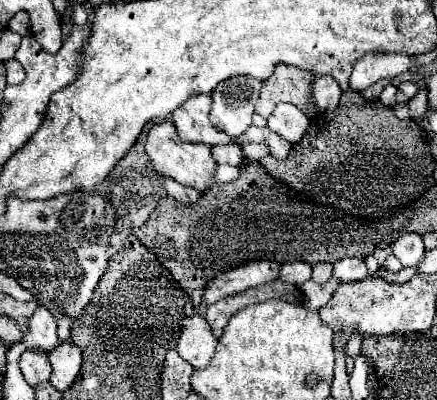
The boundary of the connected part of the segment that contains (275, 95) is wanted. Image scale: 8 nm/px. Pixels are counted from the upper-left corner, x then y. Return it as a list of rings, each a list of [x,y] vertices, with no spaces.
[[[280,64],[264,84],[260,92],[260,100],[256,104],[256,112],[262,118],[270,118],[276,104],[280,102],[292,102],[304,112],[304,104],[312,96],[310,84],[312,84],[310,72]]]

